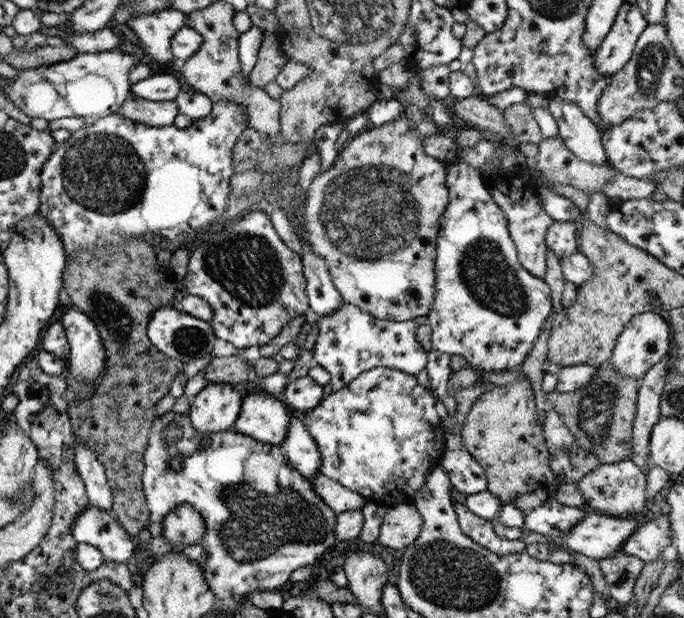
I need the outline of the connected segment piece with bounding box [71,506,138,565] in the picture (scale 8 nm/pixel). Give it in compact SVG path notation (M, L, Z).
M85 506L83 512L77 512L71 535L78 543L85 543L99 549L107 563L127 563L136 554L138 544L117 520L108 513L93 506Z

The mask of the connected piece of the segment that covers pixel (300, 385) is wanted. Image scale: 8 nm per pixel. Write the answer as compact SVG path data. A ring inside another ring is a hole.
M309 375L299 376L288 381L280 399L295 410L311 410L322 399L321 387Z

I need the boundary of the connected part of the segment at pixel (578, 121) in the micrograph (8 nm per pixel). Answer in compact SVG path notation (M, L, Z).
M550 97L550 104L546 107L550 115L557 123L557 136L561 138L565 148L568 148L579 160L589 164L605 164L605 151L601 146L600 132L595 124L583 115L577 104L561 99L561 97Z

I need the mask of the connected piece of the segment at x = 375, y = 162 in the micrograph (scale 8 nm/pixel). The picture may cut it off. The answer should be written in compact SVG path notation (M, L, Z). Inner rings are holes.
M401 114L397 120L383 126L368 127L348 139L339 151L329 171L317 172L305 194L297 192L299 168L287 166L280 170L263 172L259 168L232 174L229 188L233 195L253 193L261 185L261 175L275 175L262 206L277 205L285 211L289 225L301 244L309 245L315 255L321 256L329 271L329 278L340 298L365 310L379 320L411 321L429 314L435 297L435 243L439 219L448 203L448 188L445 182L444 162L427 156L421 148L421 136L409 128L408 119ZM301 197L301 204L295 199Z

